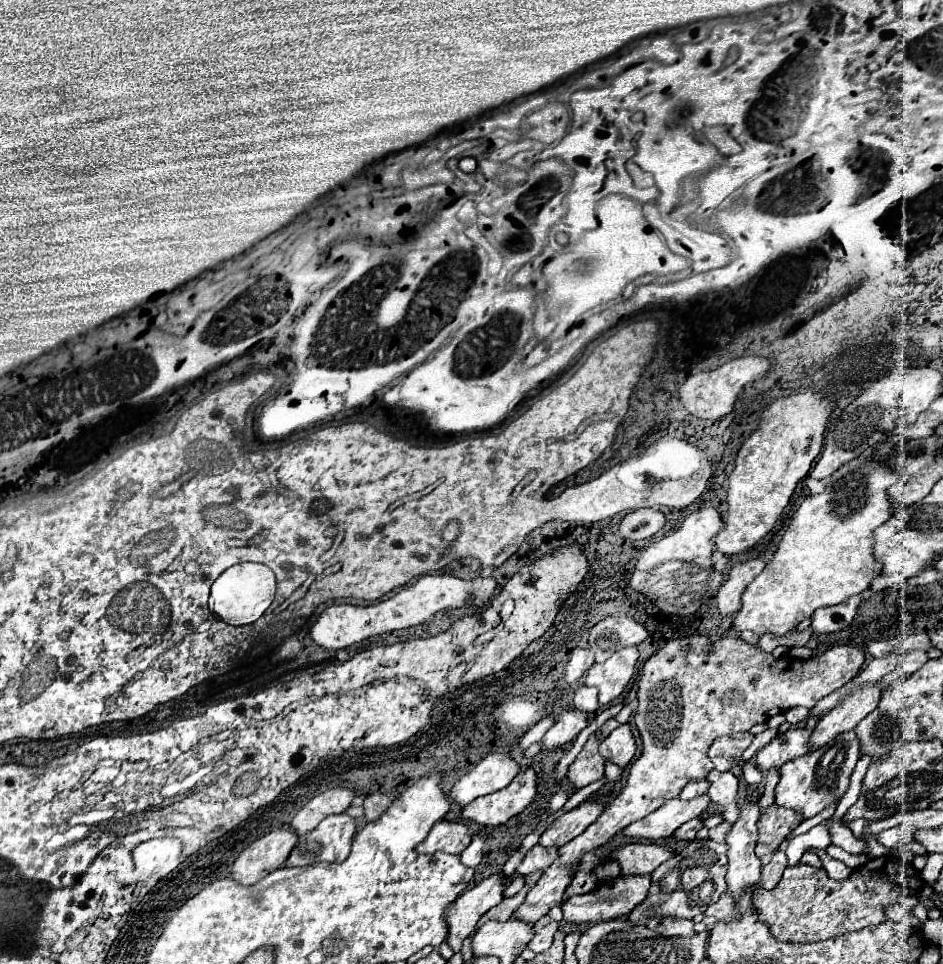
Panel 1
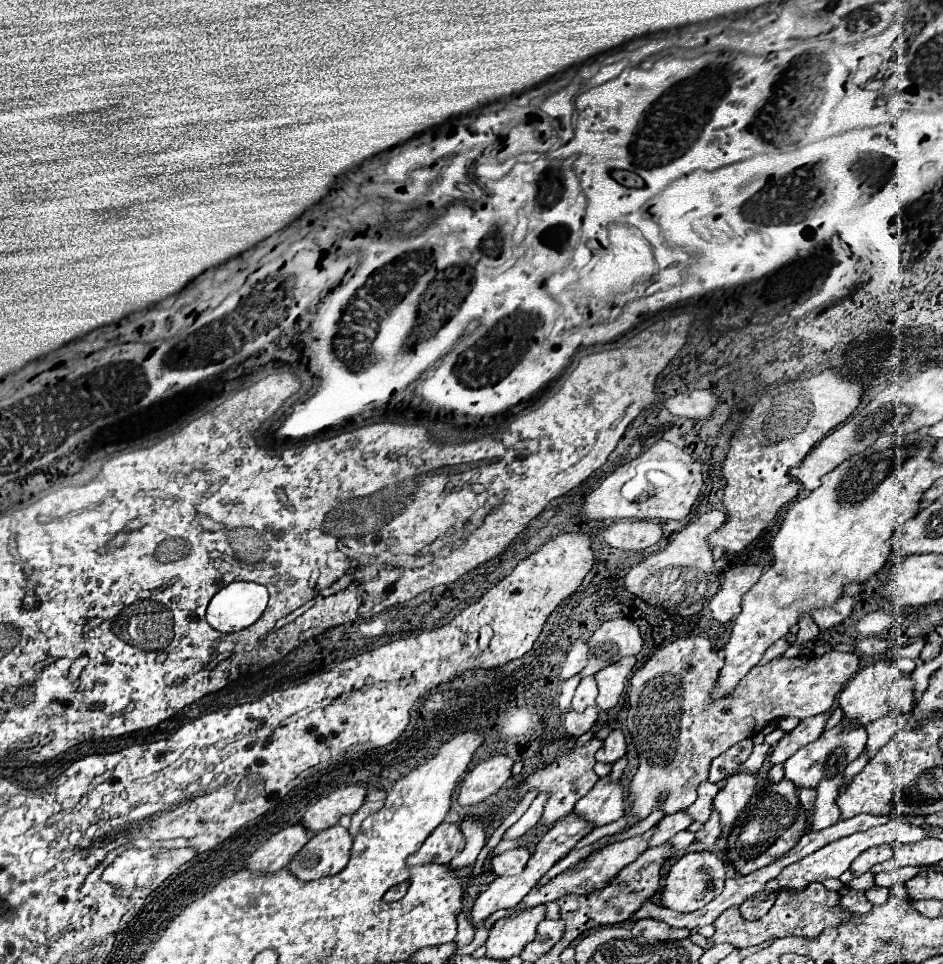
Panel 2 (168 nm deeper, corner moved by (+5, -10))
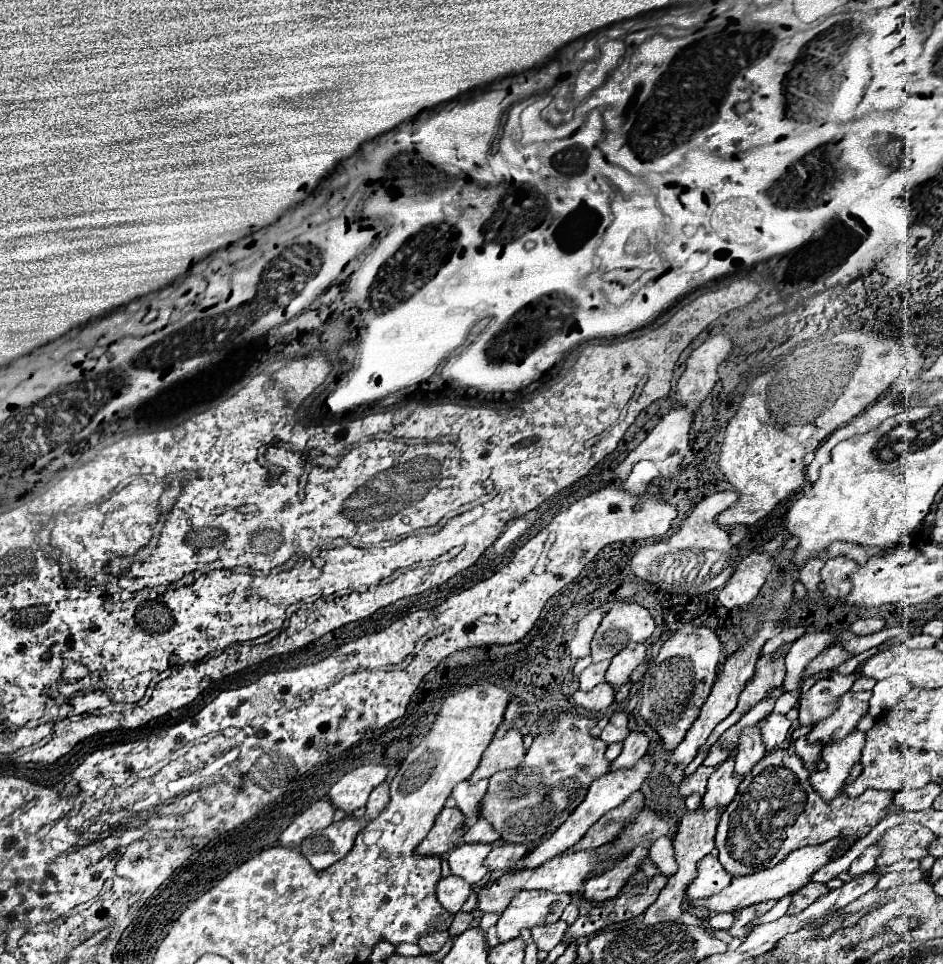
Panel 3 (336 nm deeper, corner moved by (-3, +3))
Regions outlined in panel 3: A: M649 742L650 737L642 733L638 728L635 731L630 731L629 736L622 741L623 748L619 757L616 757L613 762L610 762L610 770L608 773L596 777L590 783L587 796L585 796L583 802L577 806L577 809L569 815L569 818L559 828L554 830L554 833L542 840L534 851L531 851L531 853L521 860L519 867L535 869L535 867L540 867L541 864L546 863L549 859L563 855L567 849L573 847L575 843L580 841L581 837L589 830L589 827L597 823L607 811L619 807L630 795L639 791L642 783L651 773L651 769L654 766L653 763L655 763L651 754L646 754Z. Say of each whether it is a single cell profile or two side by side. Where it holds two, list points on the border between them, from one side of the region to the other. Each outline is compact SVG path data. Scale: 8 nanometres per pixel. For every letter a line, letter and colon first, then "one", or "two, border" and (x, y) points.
A: two, border (646, 754), (643, 754), (628, 768), (610, 770)

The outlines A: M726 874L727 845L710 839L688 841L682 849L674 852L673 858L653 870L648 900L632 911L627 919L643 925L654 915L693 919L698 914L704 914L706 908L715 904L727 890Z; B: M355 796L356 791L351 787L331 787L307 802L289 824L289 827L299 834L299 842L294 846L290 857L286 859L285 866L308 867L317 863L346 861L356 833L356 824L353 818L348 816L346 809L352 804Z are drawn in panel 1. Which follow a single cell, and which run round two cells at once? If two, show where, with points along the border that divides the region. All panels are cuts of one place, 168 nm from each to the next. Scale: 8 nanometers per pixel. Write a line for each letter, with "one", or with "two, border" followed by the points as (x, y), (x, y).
A: one
B: two, border (345, 812), (328, 815), (317, 826), (299, 837)

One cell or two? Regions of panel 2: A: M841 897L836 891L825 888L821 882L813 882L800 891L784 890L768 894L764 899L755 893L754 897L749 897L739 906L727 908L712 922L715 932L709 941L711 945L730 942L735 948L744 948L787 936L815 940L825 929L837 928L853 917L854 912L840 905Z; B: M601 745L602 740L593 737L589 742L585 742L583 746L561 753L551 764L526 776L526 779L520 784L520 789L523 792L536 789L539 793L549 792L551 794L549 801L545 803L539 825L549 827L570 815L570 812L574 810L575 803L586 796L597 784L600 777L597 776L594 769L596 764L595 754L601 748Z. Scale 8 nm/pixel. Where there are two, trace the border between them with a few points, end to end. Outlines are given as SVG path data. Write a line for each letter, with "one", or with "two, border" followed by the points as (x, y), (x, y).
A: two, border (775, 894), (770, 908), (757, 919), (743, 918), (739, 906)
B: one

